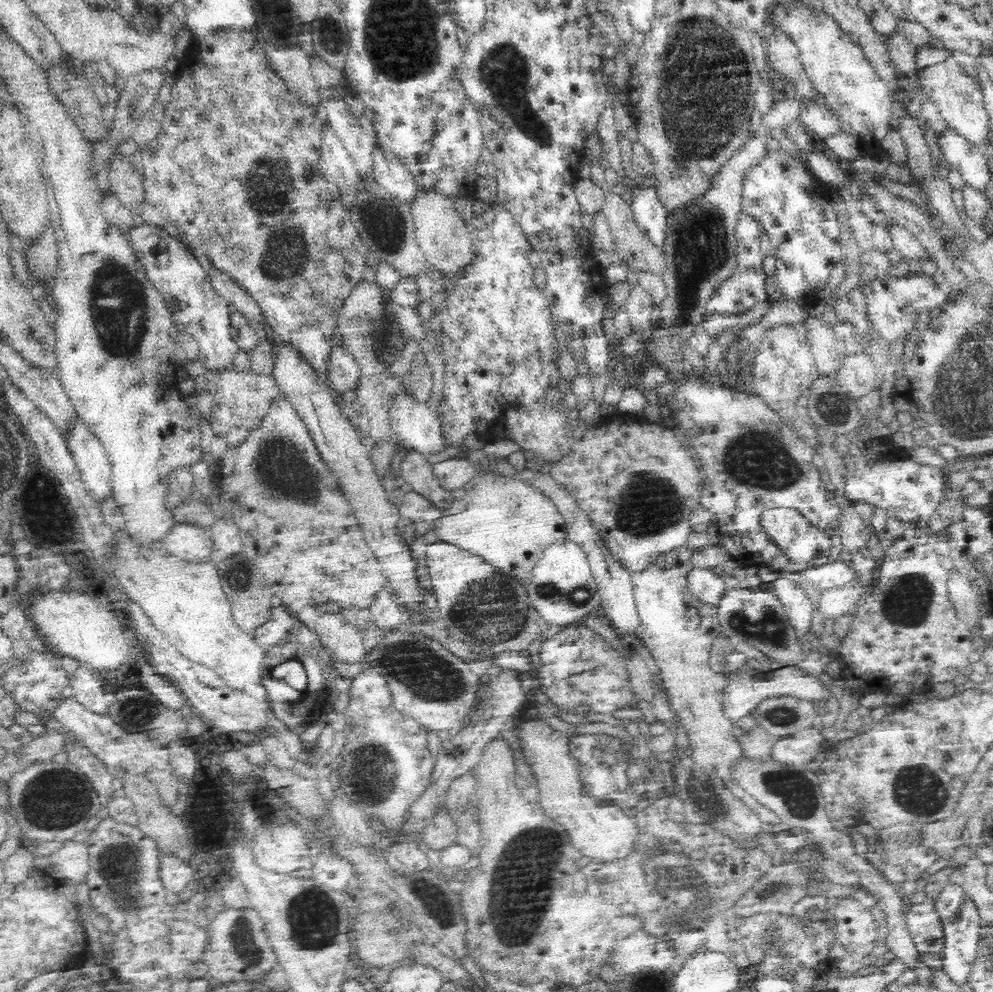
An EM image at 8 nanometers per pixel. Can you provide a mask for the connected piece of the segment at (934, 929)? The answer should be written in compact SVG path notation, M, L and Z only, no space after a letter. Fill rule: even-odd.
M914 895L910 909L905 912L905 919L918 953L925 959L937 961L945 940L943 924L932 900Z

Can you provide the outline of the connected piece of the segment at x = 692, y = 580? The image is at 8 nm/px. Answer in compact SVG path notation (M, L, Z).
M692 568L688 572L686 585L688 591L704 604L717 607L720 598L724 596L730 577L727 575L718 576L712 569Z

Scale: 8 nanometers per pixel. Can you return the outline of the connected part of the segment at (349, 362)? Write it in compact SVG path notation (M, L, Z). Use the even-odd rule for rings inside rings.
M334 345L332 350L332 359L330 360L330 387L342 392L346 390L356 389L362 369L354 359L354 356L344 347Z

